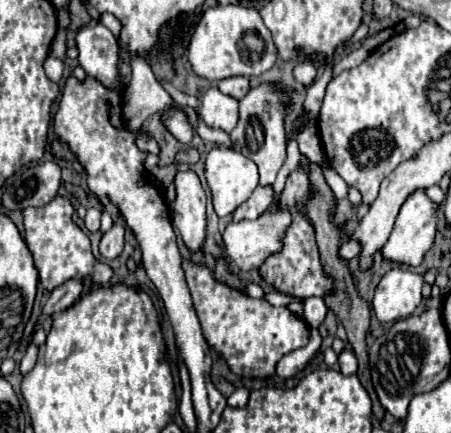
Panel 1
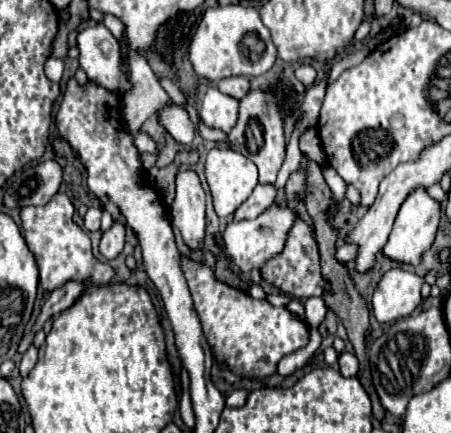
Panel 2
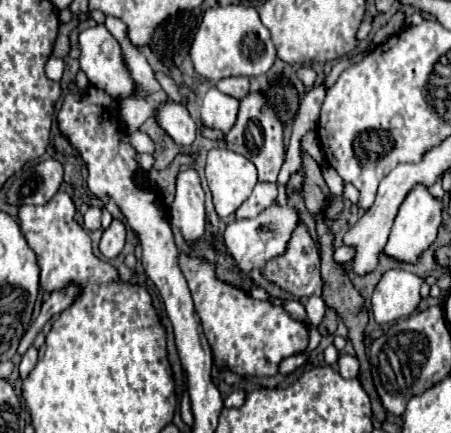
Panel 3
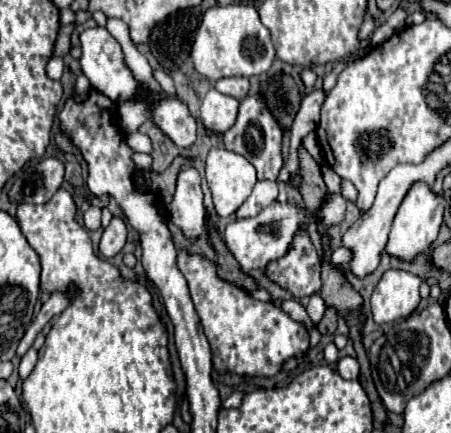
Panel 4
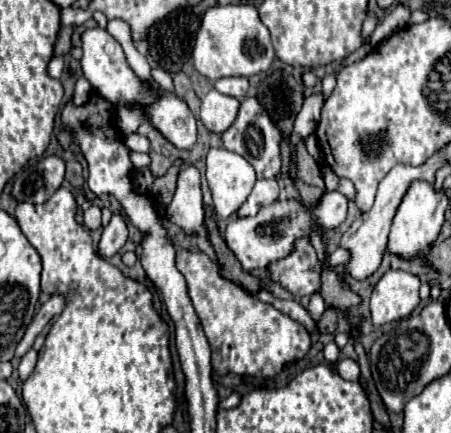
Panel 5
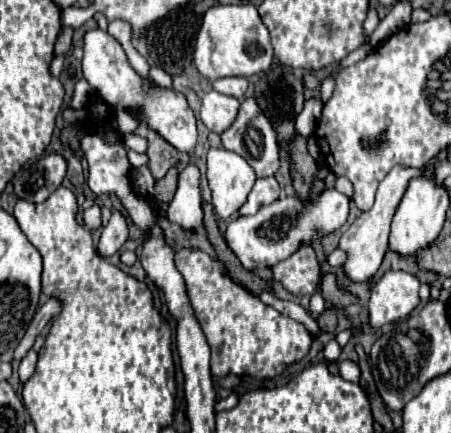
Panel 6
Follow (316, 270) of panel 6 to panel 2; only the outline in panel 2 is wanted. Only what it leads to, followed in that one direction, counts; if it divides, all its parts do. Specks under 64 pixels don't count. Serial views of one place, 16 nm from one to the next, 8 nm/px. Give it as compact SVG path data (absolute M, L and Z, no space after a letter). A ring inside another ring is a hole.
M298 218L296 224L294 224L294 228L290 230L290 236L288 236L288 240L286 240L284 252L278 254L278 256L274 256L274 258L270 258L270 260L264 264L262 276L264 276L270 284L278 286L282 292L292 294L292 296L298 298L298 300L300 300L300 298L310 298L310 296L322 296L322 292L324 292L324 288L326 288L328 284L326 284L326 280L322 278L322 272L320 272L318 246L316 246L316 242L314 242L314 236L312 236L308 224L306 224L302 218Z

